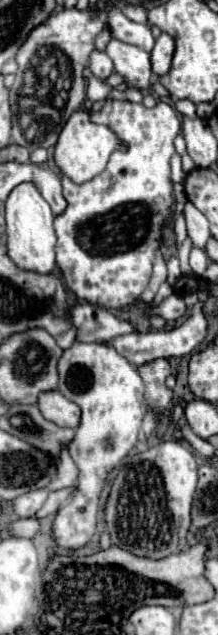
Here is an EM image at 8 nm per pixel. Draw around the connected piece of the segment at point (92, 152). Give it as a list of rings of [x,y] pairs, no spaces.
[[[79,109],[65,123],[65,127],[59,135],[59,141],[55,145],[55,151],[53,151],[53,161],[59,167],[61,175],[69,177],[73,183],[87,183],[105,169],[105,165],[115,149],[121,149],[121,143],[115,137],[115,133],[105,125],[93,123],[89,119],[89,113]]]

